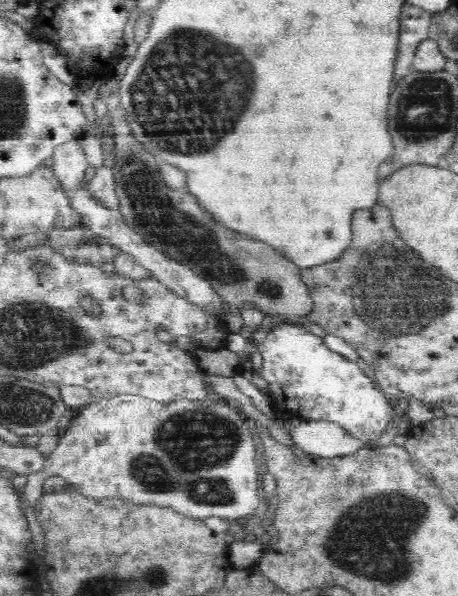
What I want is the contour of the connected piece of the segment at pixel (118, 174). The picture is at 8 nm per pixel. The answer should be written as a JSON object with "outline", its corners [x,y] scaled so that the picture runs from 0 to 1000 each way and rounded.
{"outline":[[[253,196],[240,208],[245,208],[249,262],[253,262],[253,275],[245,279],[245,285],[249,285],[251,317],[260,339],[255,351],[266,357],[271,372],[336,418],[365,426],[467,482],[467,487],[485,498],[485,505],[498,512],[500,522],[493,523],[491,537],[502,557],[526,555],[531,540],[520,517],[539,507],[563,515],[576,527],[594,530],[616,527],[627,534],[644,535],[677,527],[683,500],[677,497],[670,480],[659,473],[657,448],[611,428],[576,406],[537,403],[537,396],[524,399],[520,389],[472,372],[461,359],[441,352],[437,342],[424,342],[424,356],[376,356],[376,352],[393,352],[397,326],[371,315],[354,302],[341,265],[288,228],[284,211],[271,201],[258,201]]]}

